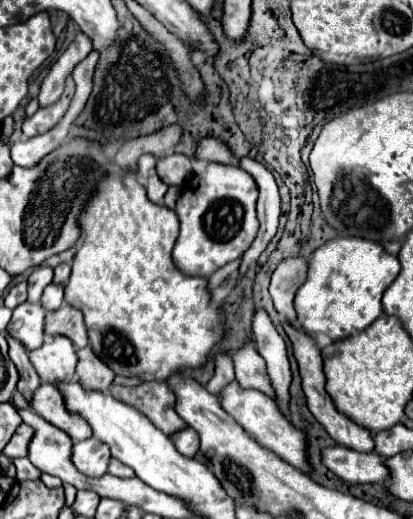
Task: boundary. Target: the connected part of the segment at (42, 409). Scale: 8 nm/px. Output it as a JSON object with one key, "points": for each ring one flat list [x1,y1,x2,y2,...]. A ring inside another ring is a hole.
{"points":[[49,383,39,385,39,391,35,391,35,395,31,397,29,407,37,415,41,415,43,419,47,419,47,423,55,423,55,427,59,427,61,431,67,431,67,435,71,435,71,439,75,443,91,437,89,425,81,417,71,415,65,409,61,393,55,391,55,387,49,385]]}

